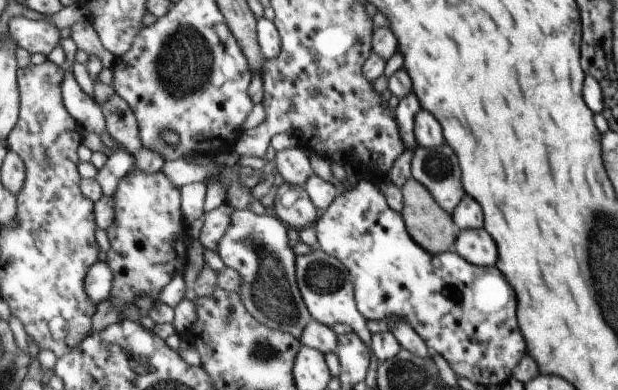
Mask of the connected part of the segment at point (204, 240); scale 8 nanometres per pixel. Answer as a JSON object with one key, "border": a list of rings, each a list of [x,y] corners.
{"border":[[[223,202],[213,211],[205,213],[199,237],[203,247],[211,251],[217,251],[219,241],[223,239],[223,235],[231,227],[231,213],[235,213],[235,209],[228,202]]]}

